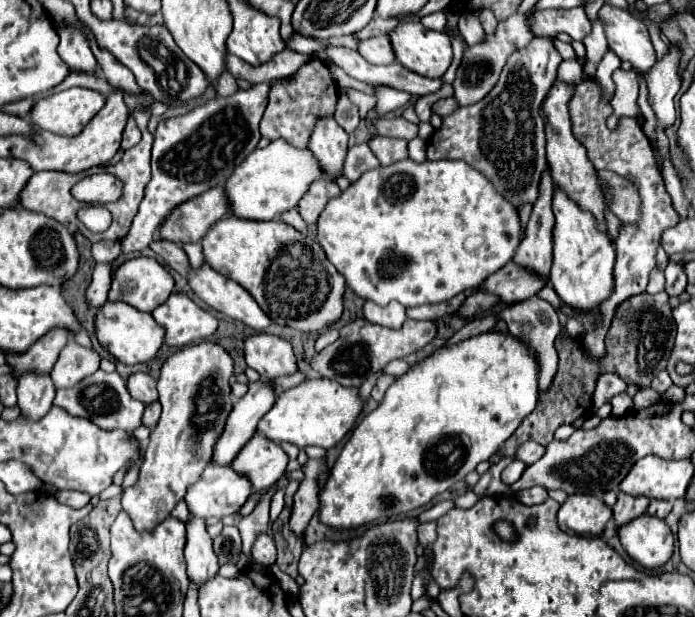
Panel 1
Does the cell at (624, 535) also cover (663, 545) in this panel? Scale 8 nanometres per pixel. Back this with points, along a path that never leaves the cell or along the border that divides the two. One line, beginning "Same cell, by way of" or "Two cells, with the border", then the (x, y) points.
Same cell, by way of (645, 546)

